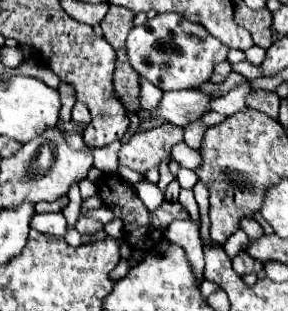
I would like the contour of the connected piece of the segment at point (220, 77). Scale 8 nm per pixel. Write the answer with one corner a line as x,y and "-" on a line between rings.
224,61
224,63
220,63
220,65
216,65
216,69
214,69
214,73
212,73
212,83
222,83
222,81
226,81
226,77
232,73
232,67
230,67
230,63
228,61

